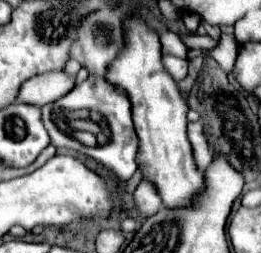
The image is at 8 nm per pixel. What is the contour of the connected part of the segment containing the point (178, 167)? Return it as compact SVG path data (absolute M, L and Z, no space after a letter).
M132 17L126 23L126 51L116 57L108 67L106 79L122 87L132 103L132 119L140 137L138 163L144 167L144 177L158 189L164 207L184 207L204 187L202 173L196 169L192 147L186 137L188 105L176 87L174 79L166 73L160 55L160 41L144 21Z

